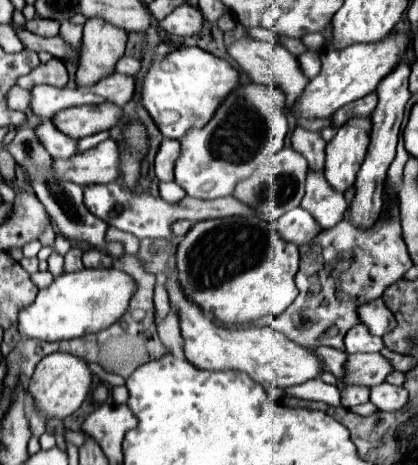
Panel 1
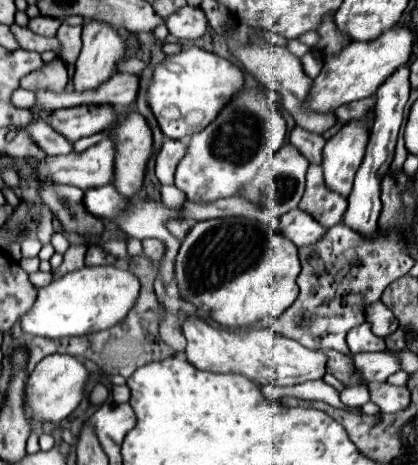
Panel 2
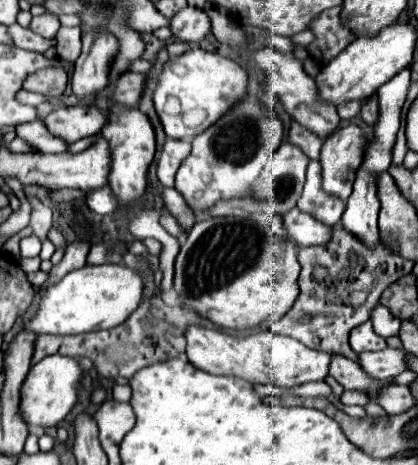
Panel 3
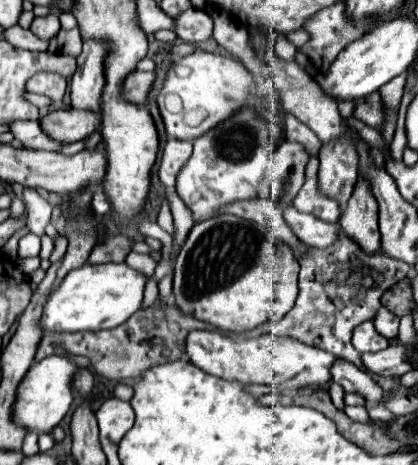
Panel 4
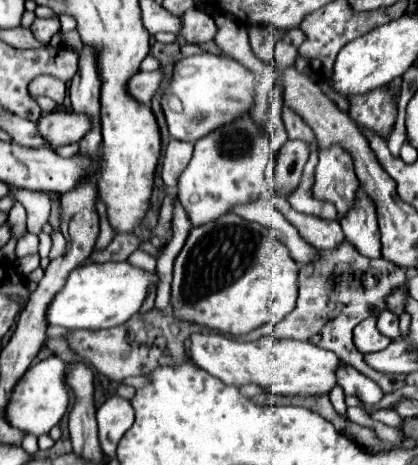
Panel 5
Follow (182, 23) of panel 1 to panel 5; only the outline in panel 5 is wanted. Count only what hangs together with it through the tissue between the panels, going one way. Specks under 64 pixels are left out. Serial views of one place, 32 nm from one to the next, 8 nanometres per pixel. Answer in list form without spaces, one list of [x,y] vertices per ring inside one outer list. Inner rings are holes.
[[[194,8],[182,14],[182,22],[184,22],[184,40],[190,44],[210,42],[218,32],[218,26],[212,20],[212,16]]]

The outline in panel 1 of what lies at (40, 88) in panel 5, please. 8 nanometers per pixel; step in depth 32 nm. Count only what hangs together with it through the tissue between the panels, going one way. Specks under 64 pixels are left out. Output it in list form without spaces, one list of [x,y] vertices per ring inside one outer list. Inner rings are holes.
[[[52,58],[50,62],[32,70],[32,74],[18,78],[18,86],[26,88],[26,90],[32,90],[34,86],[40,86],[40,84],[62,88],[62,86],[66,86],[66,82],[68,82],[68,72],[66,72],[64,62],[58,58]]]

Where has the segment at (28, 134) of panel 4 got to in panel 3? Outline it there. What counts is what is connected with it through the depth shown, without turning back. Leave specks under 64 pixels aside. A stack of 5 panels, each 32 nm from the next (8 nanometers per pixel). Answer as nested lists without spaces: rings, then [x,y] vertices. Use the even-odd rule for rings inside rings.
[[[34,120],[34,122],[24,122],[16,126],[16,136],[20,136],[26,144],[30,144],[34,150],[40,152],[66,152],[68,144],[64,144],[64,140],[52,136],[48,132],[48,128],[44,128],[42,120]]]

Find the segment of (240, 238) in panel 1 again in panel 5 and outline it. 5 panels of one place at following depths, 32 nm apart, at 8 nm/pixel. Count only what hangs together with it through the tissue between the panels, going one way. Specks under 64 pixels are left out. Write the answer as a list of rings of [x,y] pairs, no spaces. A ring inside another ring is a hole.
[[[236,214],[222,216],[216,222],[190,230],[184,248],[174,262],[172,280],[172,314],[182,322],[194,322],[222,334],[244,336],[262,324],[284,320],[296,306],[298,298],[298,266],[288,256],[288,248],[276,242],[264,226],[250,224]]]

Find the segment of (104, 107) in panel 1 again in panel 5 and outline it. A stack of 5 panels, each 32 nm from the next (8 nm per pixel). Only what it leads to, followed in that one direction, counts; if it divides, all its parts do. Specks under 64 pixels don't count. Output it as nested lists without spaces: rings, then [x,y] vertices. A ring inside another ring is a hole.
[[[56,110],[46,116],[40,116],[36,126],[38,126],[38,134],[46,140],[46,144],[58,148],[78,142],[90,128],[90,122],[86,120],[84,114]]]

